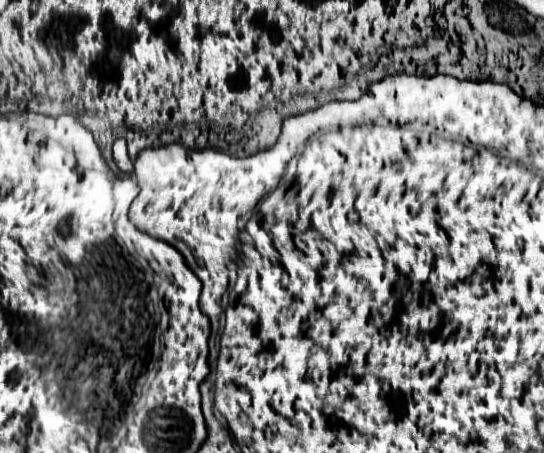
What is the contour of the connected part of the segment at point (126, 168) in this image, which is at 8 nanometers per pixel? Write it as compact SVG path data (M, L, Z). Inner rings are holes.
M117 139L115 141L115 145L113 145L113 159L115 159L115 163L117 163L117 167L123 171L123 173L131 173L133 171L133 163L131 163L131 159L129 159L129 155L127 155L127 143L125 143L125 139Z

